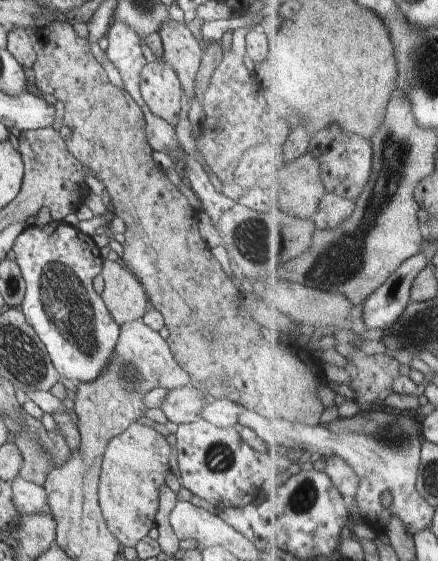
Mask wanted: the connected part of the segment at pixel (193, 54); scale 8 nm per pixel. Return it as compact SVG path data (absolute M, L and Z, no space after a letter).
M169 19L159 29L164 59L178 74L181 87L190 101L194 98L194 85L200 70L203 51L187 23Z

